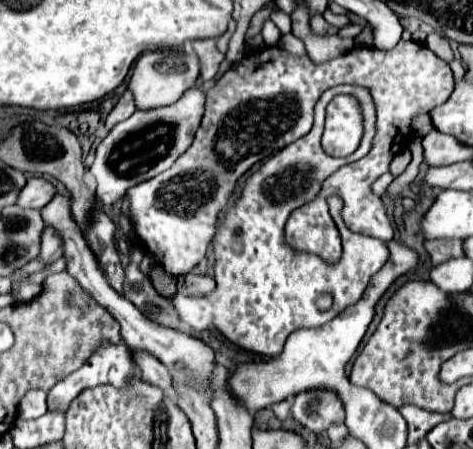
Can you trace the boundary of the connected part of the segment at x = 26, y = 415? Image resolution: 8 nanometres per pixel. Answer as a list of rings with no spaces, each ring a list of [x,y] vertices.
[[[28,390],[28,394],[18,404],[18,418],[34,420],[46,414],[46,392],[42,390]]]

